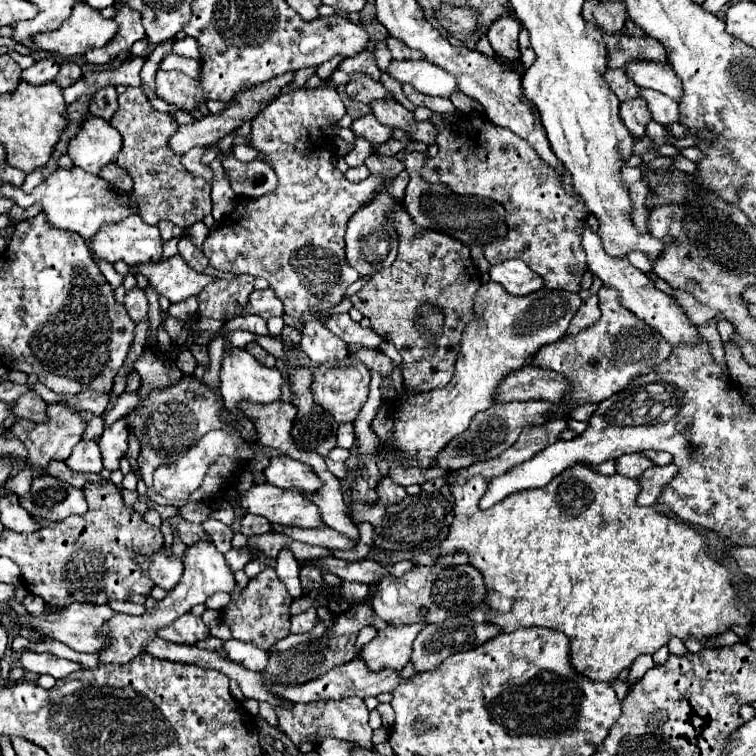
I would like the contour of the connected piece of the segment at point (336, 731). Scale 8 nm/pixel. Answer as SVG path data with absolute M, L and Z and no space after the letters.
M344 698L344 700L328 700L328 702L310 702L310 704L294 704L292 708L276 708L278 720L286 736L294 742L294 746L302 752L308 754L320 744L320 740L332 736L340 740L350 740L356 742L362 748L372 750L374 744L370 742L370 732L372 728L368 726L368 710L362 700L356 698Z

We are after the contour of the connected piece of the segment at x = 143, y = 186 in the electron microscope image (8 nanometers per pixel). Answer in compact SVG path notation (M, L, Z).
M128 86L126 92L118 96L118 110L114 112L110 124L124 138L122 150L114 162L132 176L136 206L148 224L156 226L160 220L168 218L176 226L188 228L212 212L210 184L206 180L194 180L196 176L182 166L182 156L168 146L170 136L178 130L178 122L170 114L154 110L140 88Z

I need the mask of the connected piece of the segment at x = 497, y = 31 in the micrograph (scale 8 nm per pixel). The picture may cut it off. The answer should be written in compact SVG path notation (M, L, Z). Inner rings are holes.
M500 18L490 26L488 40L490 40L496 56L500 56L504 62L510 62L510 64L520 62L518 32L520 32L520 24L514 22L512 18Z

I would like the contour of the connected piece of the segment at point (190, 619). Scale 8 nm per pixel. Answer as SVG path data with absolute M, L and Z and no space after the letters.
M184 614L166 628L158 630L160 638L176 644L196 644L198 640L204 640L208 634L210 634L208 626L202 622L200 616L194 614Z

